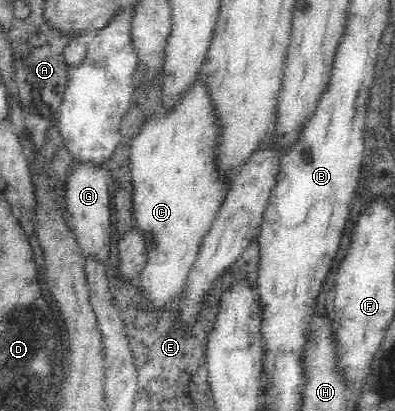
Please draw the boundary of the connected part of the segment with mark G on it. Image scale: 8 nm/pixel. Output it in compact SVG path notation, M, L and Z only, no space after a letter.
M75 163L73 165L73 171L67 179L65 197L66 204L68 205L68 211L73 217L73 224L71 230L75 234L77 243L82 249L82 252L86 257L92 257L99 263L105 263L105 265L111 265L111 237L113 237L113 225L111 225L111 193L109 191L113 189L107 184L105 179L106 169L104 167L87 166Z

